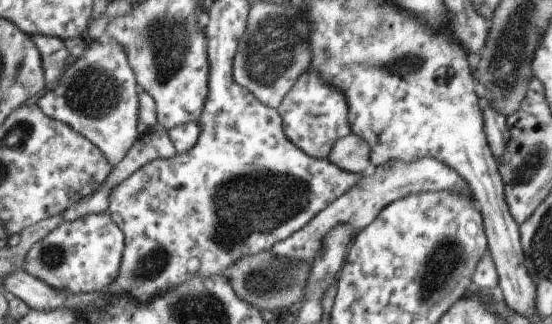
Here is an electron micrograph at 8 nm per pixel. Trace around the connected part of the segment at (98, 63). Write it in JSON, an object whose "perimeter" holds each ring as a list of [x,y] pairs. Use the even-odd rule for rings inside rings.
{"perimeter":[[[107,37],[98,39],[92,44],[91,41],[89,38],[86,39],[86,50],[80,54],[80,58],[73,60],[68,65],[68,68],[62,74],[62,78],[60,78],[60,82],[58,82],[58,86],[54,90],[46,92],[46,96],[42,96],[38,100],[37,106],[44,110],[46,116],[50,116],[52,120],[66,124],[87,140],[92,141],[97,148],[101,149],[102,154],[106,156],[106,160],[109,160],[110,166],[115,167],[124,160],[124,156],[130,151],[139,136],[137,132],[138,94],[141,91],[122,46]]]}

